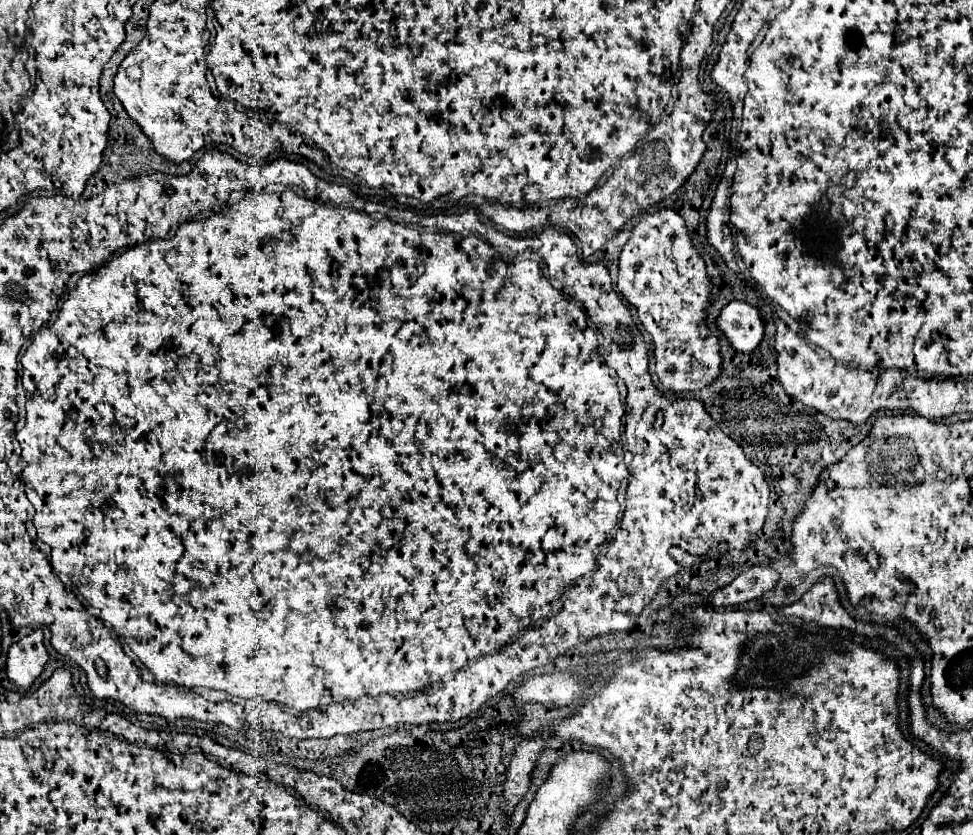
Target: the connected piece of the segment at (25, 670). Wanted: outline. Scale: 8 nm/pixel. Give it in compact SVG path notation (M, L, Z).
M34 630L26 638L10 646L6 660L6 674L20 690L28 692L32 682L40 676L46 662L48 652L44 646L42 630Z

